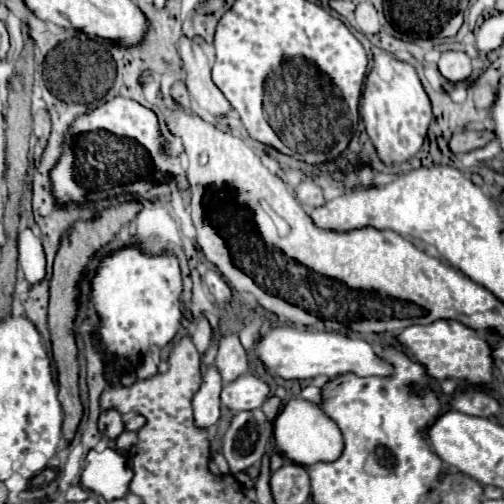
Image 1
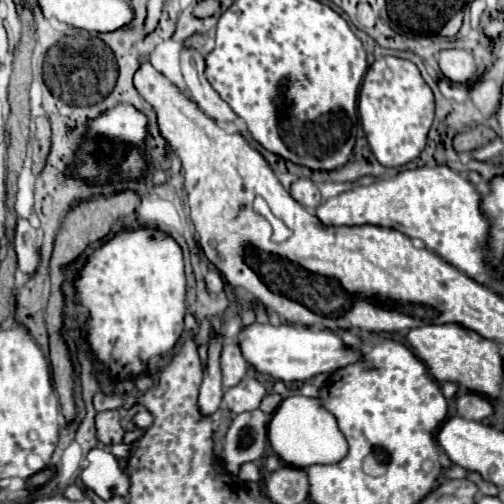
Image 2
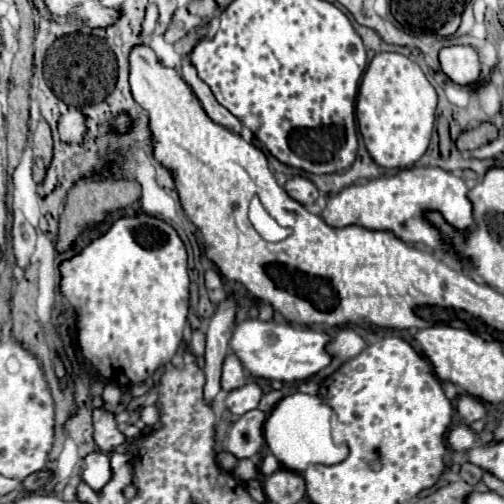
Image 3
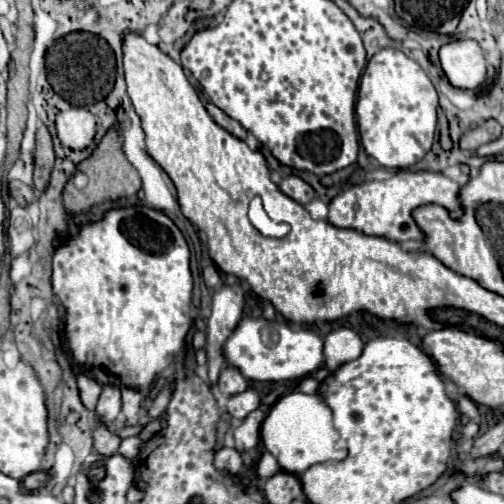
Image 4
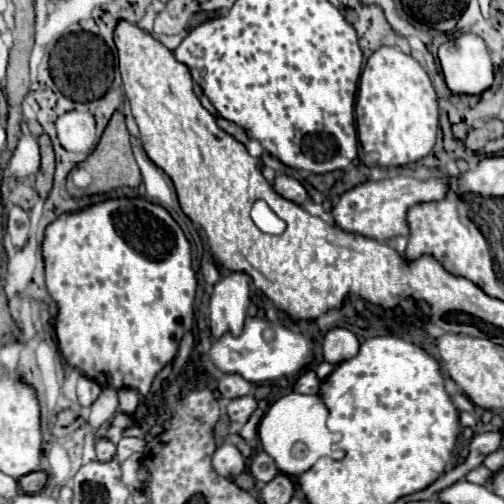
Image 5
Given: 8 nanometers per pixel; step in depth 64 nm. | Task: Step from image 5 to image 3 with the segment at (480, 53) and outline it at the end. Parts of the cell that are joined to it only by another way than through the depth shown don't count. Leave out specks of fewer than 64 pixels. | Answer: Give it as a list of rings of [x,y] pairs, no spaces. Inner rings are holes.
[[[448,46],[440,50],[442,72],[456,84],[472,84],[480,78],[478,54],[472,46]]]

